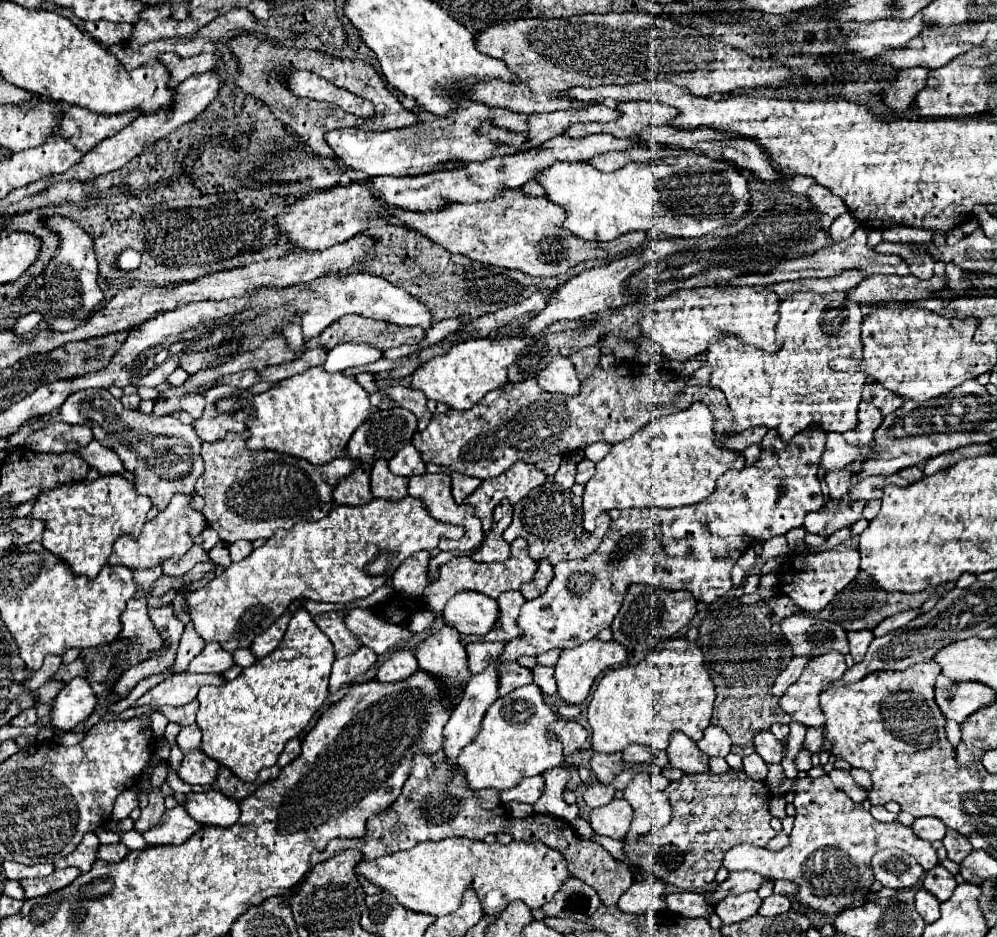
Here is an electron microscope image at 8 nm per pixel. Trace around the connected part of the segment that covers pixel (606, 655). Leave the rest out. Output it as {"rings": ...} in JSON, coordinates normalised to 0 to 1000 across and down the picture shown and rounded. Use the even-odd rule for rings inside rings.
{"rings":[[[593,682],[593,684],[585,686],[585,688],[581,688],[581,691],[565,693],[563,701],[561,701],[559,710],[557,710],[557,727],[559,727],[559,733],[561,733],[563,746],[567,750],[573,750],[573,752],[583,752],[589,746],[597,723],[607,714],[623,710],[627,703],[629,703],[629,695],[619,684],[605,686],[601,682]]]}

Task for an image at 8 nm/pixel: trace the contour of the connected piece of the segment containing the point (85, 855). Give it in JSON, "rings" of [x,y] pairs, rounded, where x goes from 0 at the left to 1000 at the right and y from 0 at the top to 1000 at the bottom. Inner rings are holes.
{"rings":[[[95,889],[85,891],[85,895],[77,902],[77,908],[73,908],[73,912],[65,912],[65,917],[59,917],[55,921],[55,925],[79,925],[81,930],[89,930],[91,923],[95,921],[95,910],[99,904],[99,895]]]}

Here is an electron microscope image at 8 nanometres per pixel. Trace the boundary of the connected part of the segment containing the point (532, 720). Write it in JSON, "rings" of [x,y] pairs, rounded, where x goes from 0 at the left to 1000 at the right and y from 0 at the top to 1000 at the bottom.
{"rings":[[[527,731],[501,744],[486,761],[482,769],[482,780],[478,787],[462,801],[458,816],[466,823],[472,842],[496,840],[501,844],[519,838],[525,829],[543,827],[547,821],[565,814],[563,791],[551,787],[551,774],[559,767],[553,755],[547,750],[543,735],[539,731]]]}

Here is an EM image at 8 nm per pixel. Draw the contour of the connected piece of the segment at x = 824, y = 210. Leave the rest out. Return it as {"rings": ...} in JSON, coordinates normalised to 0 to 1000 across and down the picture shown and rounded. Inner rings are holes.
{"rings":[[[819,195],[809,204],[809,210],[811,210],[811,215],[817,219],[819,227],[831,229],[834,234],[839,234],[851,224],[844,211],[836,208],[829,200],[823,200],[823,197],[819,197]]]}

